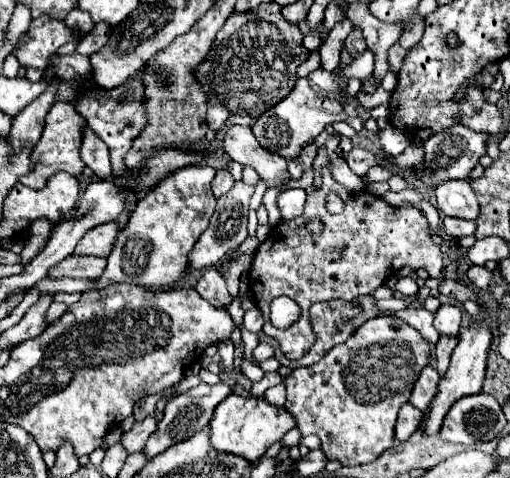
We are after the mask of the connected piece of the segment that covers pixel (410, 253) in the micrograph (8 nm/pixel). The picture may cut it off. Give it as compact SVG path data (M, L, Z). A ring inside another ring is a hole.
M327 161L327 165L321 169L321 175L321 187L315 193L307 193L307 203L301 219L295 217L291 221L281 221L271 229L271 237L259 245L253 257L249 275L249 287L265 319L263 331L265 335L273 335L287 359L301 359L313 347L313 341L317 341L309 317L313 303L329 299L351 301L359 295L369 295L389 277L395 277L405 265L409 265L413 271L423 267L429 271L429 277L445 281L445 285L439 285L443 295L451 295L459 303L465 303L467 299L477 301L475 293L461 281L443 277L441 251L433 243L429 223L417 207L391 207L367 189L351 191L343 187L331 175L331 161ZM329 191L337 191L345 201L343 213L329 215L325 211L325 197ZM311 217L323 219L325 229L321 237L313 237L305 229L305 221ZM279 295L291 297L301 307L299 321L289 329L277 329L269 319L269 305Z

